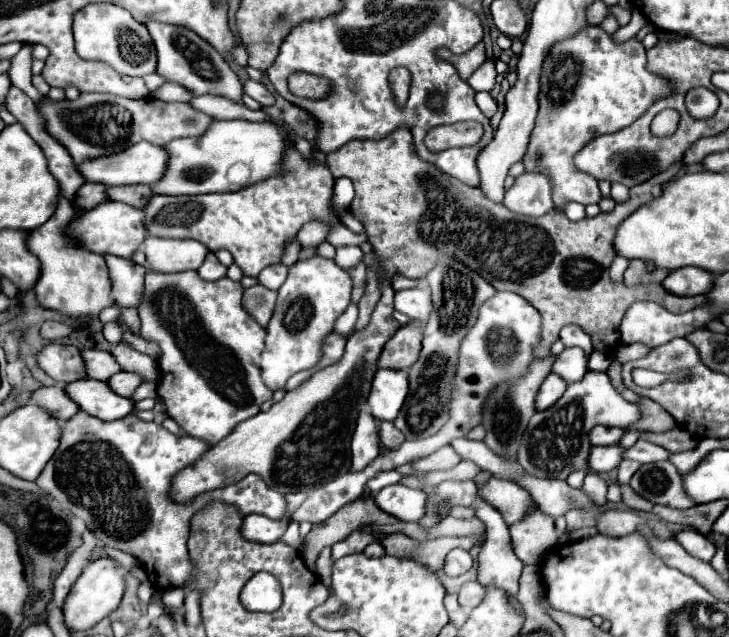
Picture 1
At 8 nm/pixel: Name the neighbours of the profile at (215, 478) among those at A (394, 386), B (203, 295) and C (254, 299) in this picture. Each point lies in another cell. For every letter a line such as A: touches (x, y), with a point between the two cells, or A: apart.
A: touches (370, 387)
B: touches (234, 427)
C: apart

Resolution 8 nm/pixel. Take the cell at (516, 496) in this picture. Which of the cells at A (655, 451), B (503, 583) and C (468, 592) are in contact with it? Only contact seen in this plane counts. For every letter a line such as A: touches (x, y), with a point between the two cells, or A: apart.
A: apart
B: touches (496, 508)
C: apart

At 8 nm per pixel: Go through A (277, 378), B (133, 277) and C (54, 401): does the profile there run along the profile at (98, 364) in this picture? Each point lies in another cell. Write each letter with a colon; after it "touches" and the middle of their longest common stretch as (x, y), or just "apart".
A: apart
B: apart
C: apart

